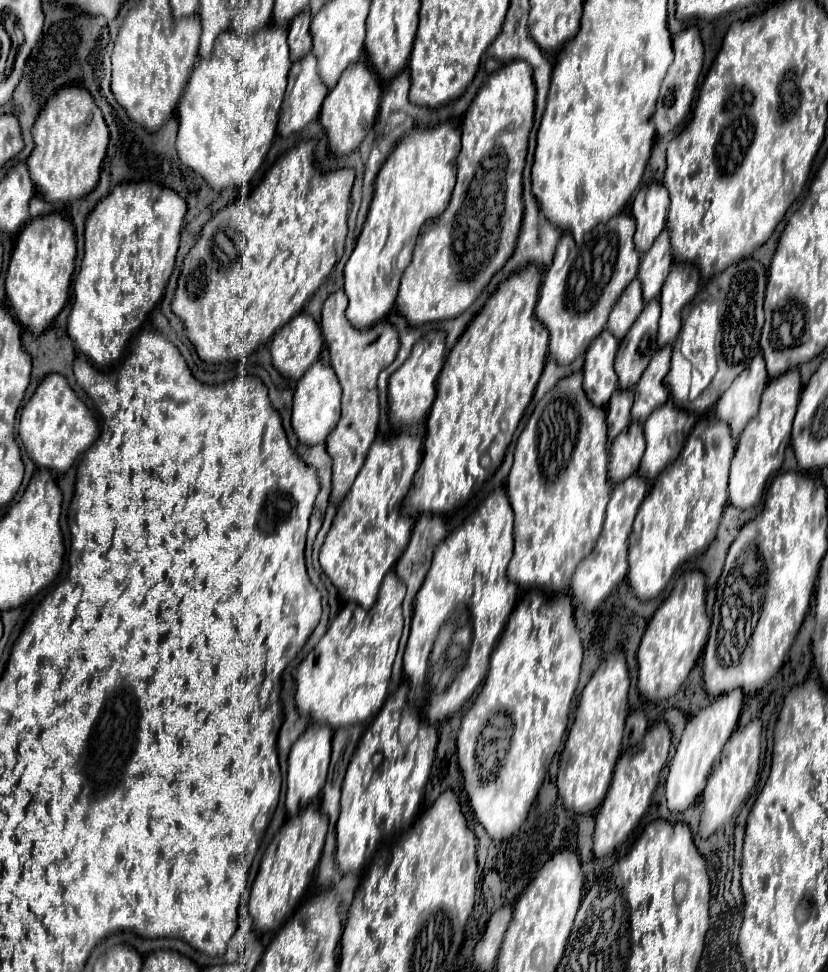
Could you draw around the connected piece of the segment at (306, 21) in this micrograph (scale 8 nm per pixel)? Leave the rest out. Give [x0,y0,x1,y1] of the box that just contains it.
[288,10,312,60]

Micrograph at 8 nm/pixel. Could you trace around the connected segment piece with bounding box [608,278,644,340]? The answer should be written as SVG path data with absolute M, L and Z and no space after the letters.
M636 278L622 292L620 300L616 302L616 308L612 308L612 316L608 320L608 332L612 332L612 336L622 340L626 336L628 328L632 328L632 324L640 316L642 308L644 308L644 300L642 300L642 292L640 292L640 280Z

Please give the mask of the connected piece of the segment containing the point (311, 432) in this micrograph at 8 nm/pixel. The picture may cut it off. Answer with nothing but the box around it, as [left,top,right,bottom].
[292,360,340,444]

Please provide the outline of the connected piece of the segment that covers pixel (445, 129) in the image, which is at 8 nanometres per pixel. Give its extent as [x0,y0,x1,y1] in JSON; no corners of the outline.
[344,122,460,328]

